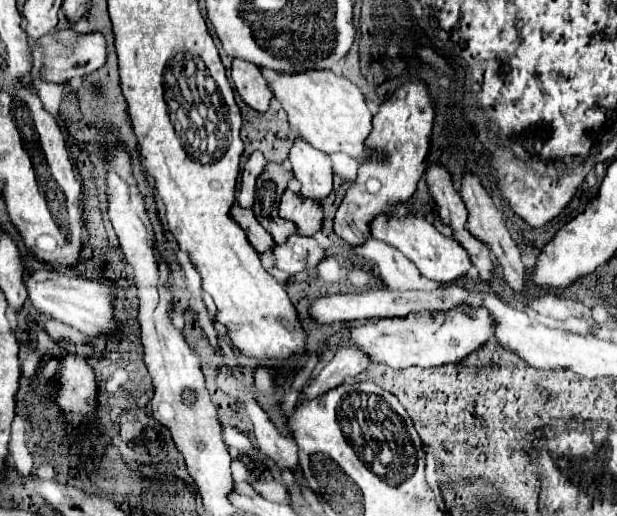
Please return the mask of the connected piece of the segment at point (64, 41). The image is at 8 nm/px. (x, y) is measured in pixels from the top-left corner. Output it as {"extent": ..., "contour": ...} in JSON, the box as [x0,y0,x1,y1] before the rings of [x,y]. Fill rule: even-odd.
{"extent":[40,30,106,84],"contour":[[[64,30],[54,36],[46,34],[40,42],[44,50],[44,64],[48,68],[44,74],[44,80],[56,82],[56,84],[62,84],[72,78],[82,78],[98,70],[106,60],[106,40],[102,34],[76,34],[72,30]]]}

